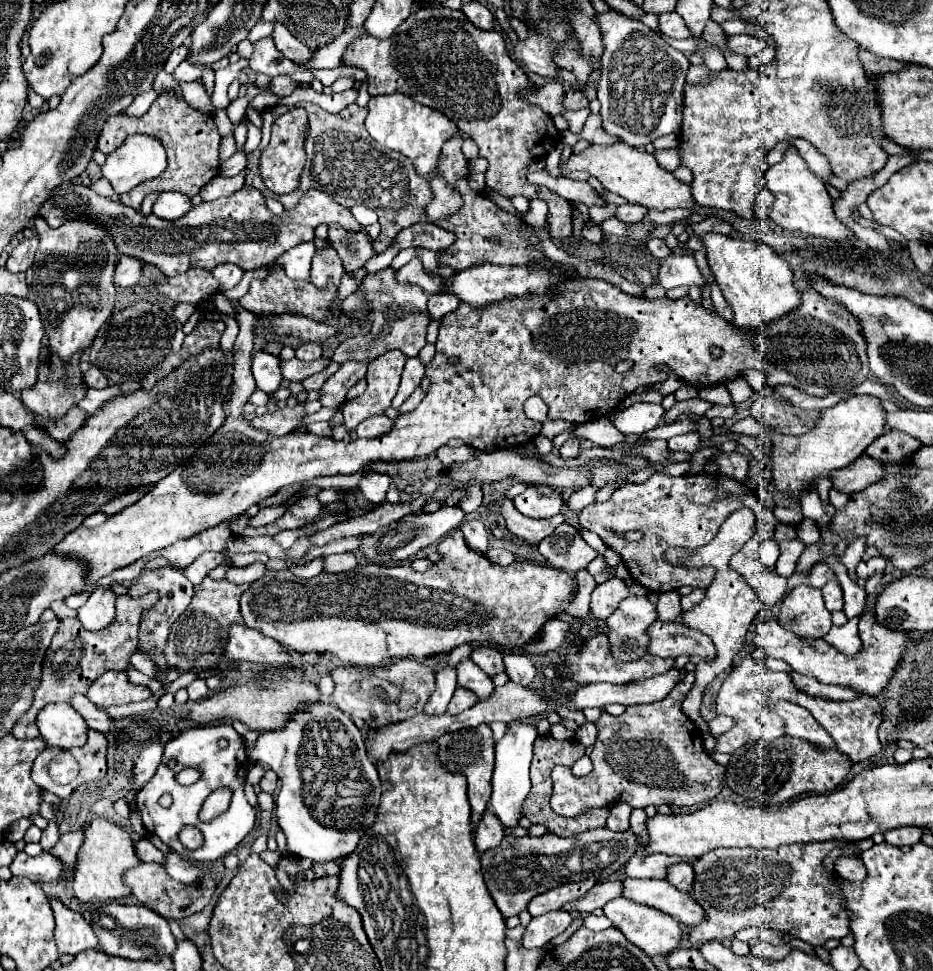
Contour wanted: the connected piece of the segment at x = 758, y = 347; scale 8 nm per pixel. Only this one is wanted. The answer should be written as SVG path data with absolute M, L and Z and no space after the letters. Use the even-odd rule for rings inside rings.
M576 279L568 281L568 285L564 283L564 295L548 301L502 301L498 305L486 307L484 311L476 311L462 303L456 311L448 313L440 321L436 355L432 363L426 367L430 389L412 413L404 413L394 421L390 433L376 439L354 439L350 443L318 437L308 431L292 431L284 437L276 437L272 433L252 429L250 423L242 417L242 405L256 389L250 365L254 349L254 325L258 317L246 309L240 309L240 305L236 305L236 311L240 333L234 345L234 389L228 403L230 409L224 425L192 455L192 459L178 465L168 477L158 481L158 485L140 501L136 501L128 509L122 509L116 515L110 515L108 521L100 527L74 529L72 533L68 533L68 537L64 537L64 541L56 545L56 553L76 555L88 561L86 589L96 585L100 577L112 573L114 569L126 567L142 557L148 557L152 551L164 549L180 539L216 527L222 521L240 515L248 507L260 503L264 497L292 483L304 483L316 477L342 473L354 475L360 469L364 469L368 461L424 459L432 455L438 447L446 445L452 437L458 437L466 445L480 451L514 449L516 445L524 445L532 441L542 429L540 421L532 421L524 415L524 403L532 395L538 395L548 405L548 419L562 419L580 425L592 419L606 417L636 387L666 381L668 375L658 371L658 367L662 365L672 369L684 383L690 383L694 387L726 383L730 377L742 375L742 371L746 369L760 369L764 371L768 385L792 385L816 397L826 397L830 393L842 395L848 389L866 381L868 377L866 341L860 335L860 325L850 313L840 309L840 305L820 297L814 289L802 291L802 305L796 311L768 325L766 329L758 329L754 333L754 329L740 329L736 325L726 323L718 313L708 313L702 305L694 305L690 297L678 301L672 301L668 297L648 301L644 297L632 297L622 293L608 281ZM712 345L718 345L724 351L720 359L710 357ZM452 355L460 359L456 367L450 367L446 363ZM618 361L630 361L632 367L624 373L616 373Z

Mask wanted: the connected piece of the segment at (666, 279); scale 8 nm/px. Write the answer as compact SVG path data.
M672 253L670 257L662 259L658 279L664 289L674 289L680 285L698 289L704 287L704 279L696 267L696 261L688 253Z

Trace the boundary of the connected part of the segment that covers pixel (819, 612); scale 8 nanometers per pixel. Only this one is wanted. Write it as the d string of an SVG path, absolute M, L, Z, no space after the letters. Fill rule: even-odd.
M806 583L796 585L782 601L778 623L784 629L790 629L798 637L818 639L824 637L830 627L830 611L824 607L820 589Z

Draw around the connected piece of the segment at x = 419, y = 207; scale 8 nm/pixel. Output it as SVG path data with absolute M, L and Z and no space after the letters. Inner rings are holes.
M304 103L304 109L310 119L310 133L306 137L306 165L300 175L300 185L296 191L288 195L278 195L272 193L264 181L260 179L258 173L258 159L260 159L260 149L248 153L248 173L246 173L246 185L256 187L262 191L266 197L278 199L284 209L294 209L302 193L308 189L320 189L328 193L336 203L342 207L354 207L354 205L364 205L368 209L374 209L378 213L378 221L382 225L380 237L372 243L376 253L386 251L398 237L398 233L414 223L428 221L424 207L432 201L432 191L428 187L428 181L420 177L410 163L408 157L394 157L396 153L384 149L382 145L376 145L368 131L364 129L364 119L366 119L366 107L358 105L348 105L340 113L328 113L322 107L314 103ZM360 117L360 123L358 123ZM352 121L352 123L348 123Z

